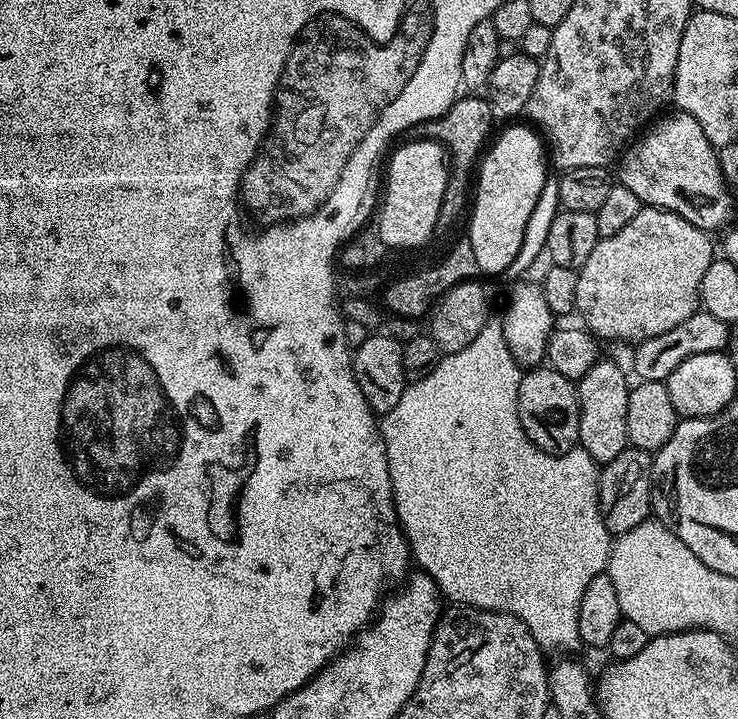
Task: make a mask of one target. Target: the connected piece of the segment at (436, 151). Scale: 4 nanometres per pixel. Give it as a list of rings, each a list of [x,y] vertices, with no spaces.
[[[413,139],[392,156],[388,164],[388,189],[384,192],[384,205],[379,205],[378,231],[389,249],[416,248],[433,239],[438,210],[446,194],[450,164],[443,144],[434,140]]]

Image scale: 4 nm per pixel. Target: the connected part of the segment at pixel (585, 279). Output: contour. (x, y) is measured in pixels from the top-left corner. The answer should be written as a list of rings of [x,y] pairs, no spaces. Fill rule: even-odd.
[[[641,207],[640,213],[623,230],[596,243],[590,258],[586,258],[576,273],[576,312],[584,319],[581,320],[583,327],[601,341],[639,342],[666,334],[666,330],[678,326],[678,322],[686,322],[686,318],[700,308],[702,274],[706,274],[706,266],[710,266],[714,258],[712,239],[703,228],[686,222],[686,218],[667,212],[665,208]]]

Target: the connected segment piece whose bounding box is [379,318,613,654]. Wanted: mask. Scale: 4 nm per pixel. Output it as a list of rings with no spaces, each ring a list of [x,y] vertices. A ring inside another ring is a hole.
[[[489,319],[486,326],[482,326],[482,334],[478,334],[478,338],[474,338],[474,342],[470,342],[470,346],[466,346],[466,350],[458,350],[441,355],[440,360],[434,366],[434,370],[430,370],[430,374],[426,374],[426,378],[421,380],[413,380],[405,387],[402,398],[398,398],[398,406],[394,406],[394,410],[383,413],[382,419],[379,421],[380,435],[384,437],[384,449],[386,450],[386,458],[388,459],[388,469],[390,470],[390,482],[392,483],[392,497],[394,498],[394,506],[396,507],[396,519],[400,521],[400,529],[404,532],[407,551],[417,560],[419,571],[426,573],[435,584],[440,587],[441,597],[448,596],[453,605],[467,606],[469,608],[485,608],[491,612],[509,612],[511,616],[518,617],[522,622],[526,622],[526,626],[530,630],[530,634],[534,634],[534,638],[538,642],[538,646],[544,649],[545,653],[560,652],[556,654],[576,654],[576,651],[582,648],[580,635],[578,634],[578,606],[582,606],[582,594],[586,590],[586,585],[594,578],[605,575],[608,567],[608,555],[612,549],[613,537],[606,530],[604,525],[604,517],[600,515],[600,468],[596,460],[590,458],[590,454],[586,454],[586,450],[582,447],[575,447],[564,453],[562,456],[551,456],[548,452],[543,452],[537,448],[536,444],[528,435],[522,426],[522,422],[518,418],[518,386],[520,385],[520,377],[522,369],[517,364],[514,354],[510,354],[510,346],[506,346],[506,334],[504,333],[504,325],[499,319]]]

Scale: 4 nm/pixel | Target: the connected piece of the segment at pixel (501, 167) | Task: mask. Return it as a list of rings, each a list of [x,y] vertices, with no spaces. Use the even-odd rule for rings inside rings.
[[[531,127],[528,128],[506,129],[497,140],[495,137],[491,141],[478,164],[478,179],[474,184],[474,199],[470,204],[472,221],[468,224],[466,239],[470,246],[474,246],[474,258],[484,274],[503,274],[517,257],[519,247],[523,244],[526,224],[542,193],[546,177],[546,144],[539,135],[536,137],[531,132]]]

